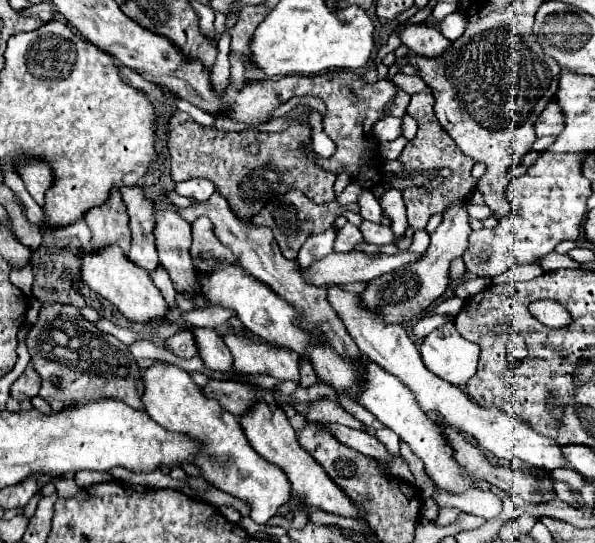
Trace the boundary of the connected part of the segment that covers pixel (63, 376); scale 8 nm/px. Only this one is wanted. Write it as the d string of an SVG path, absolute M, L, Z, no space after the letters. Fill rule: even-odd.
M44 303L38 313L38 321L30 327L26 345L32 357L32 367L42 377L40 397L50 403L52 411L58 411L74 401L98 397L118 397L130 407L142 409L140 367L130 353L130 345L102 333L94 323L82 317L78 307ZM54 377L58 377L58 385L52 383Z

